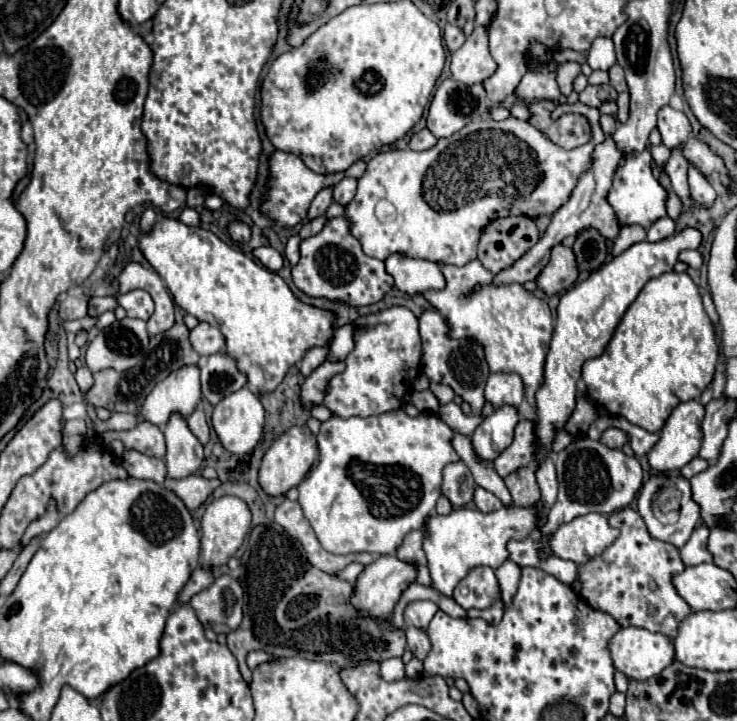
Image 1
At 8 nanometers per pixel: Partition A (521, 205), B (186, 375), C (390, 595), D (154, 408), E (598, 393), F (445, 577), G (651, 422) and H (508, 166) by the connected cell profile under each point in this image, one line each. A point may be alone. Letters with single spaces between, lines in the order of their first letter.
A H
B D
C
E G
F

